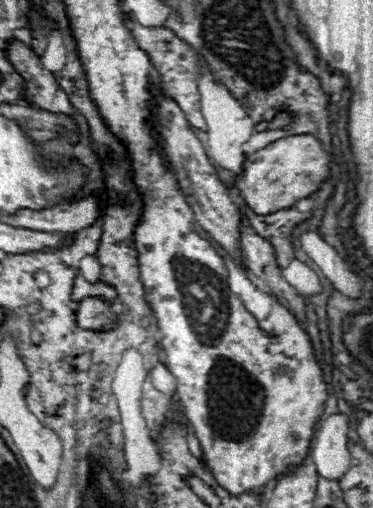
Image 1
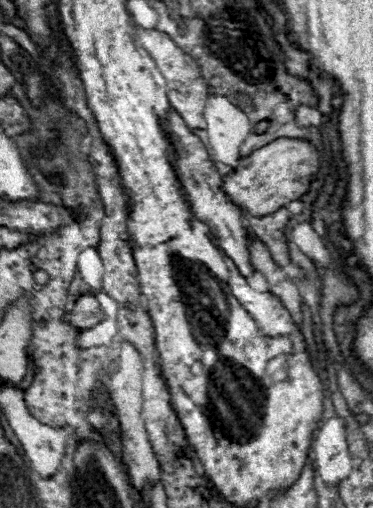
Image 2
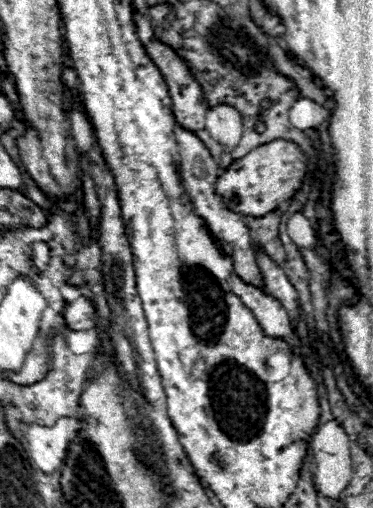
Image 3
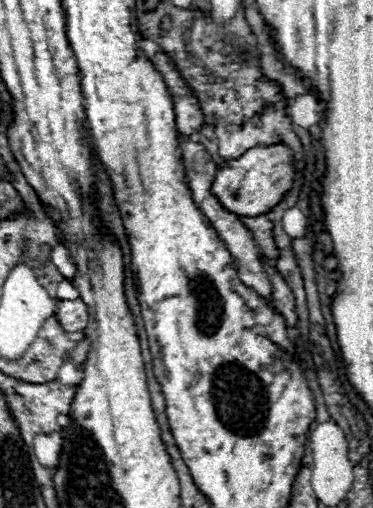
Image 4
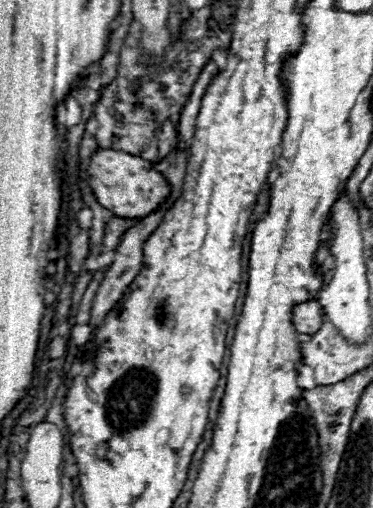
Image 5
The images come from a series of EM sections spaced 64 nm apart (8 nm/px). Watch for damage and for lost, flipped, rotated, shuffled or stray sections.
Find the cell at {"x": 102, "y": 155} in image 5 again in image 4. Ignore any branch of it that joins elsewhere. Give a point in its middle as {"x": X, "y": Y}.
{"x": 251, "y": 185}

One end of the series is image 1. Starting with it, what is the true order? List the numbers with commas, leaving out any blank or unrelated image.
1, 2, 3, 4, 5

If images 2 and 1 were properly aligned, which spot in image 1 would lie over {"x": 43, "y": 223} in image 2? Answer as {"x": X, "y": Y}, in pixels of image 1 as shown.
{"x": 43, "y": 223}

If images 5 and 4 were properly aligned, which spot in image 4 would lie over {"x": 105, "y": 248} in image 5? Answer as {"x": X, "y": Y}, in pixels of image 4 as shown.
{"x": 267, "y": 248}

